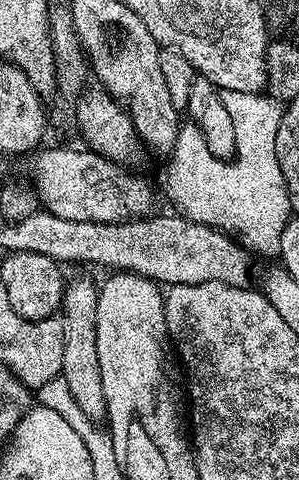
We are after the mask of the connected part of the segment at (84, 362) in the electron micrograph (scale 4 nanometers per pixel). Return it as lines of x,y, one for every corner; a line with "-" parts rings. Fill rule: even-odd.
69,280
65,294
61,297
59,315
65,321
65,341
63,342
63,366
61,376
75,397
79,410
87,418
98,422
106,419
103,398
103,378
99,375
99,352
95,350
95,306
98,285
89,280

